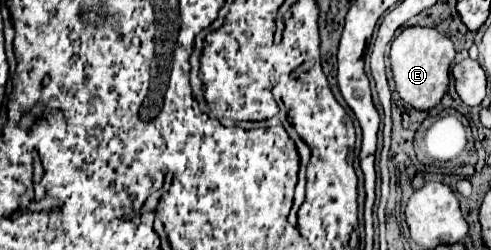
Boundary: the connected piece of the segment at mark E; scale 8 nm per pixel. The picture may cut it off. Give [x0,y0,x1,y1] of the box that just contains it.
[389,26,455,110]

